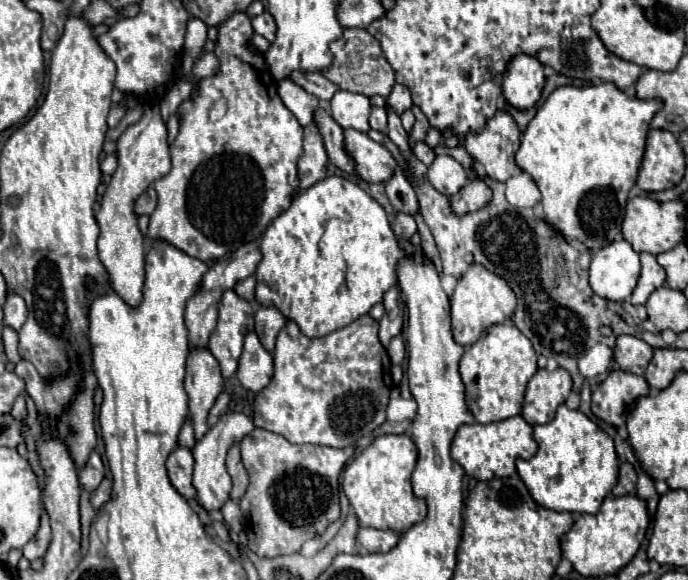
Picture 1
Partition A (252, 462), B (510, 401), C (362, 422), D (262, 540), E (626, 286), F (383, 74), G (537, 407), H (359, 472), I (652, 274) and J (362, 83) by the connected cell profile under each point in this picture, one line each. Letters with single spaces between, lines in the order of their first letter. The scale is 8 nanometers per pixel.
A D
B
C
E
F J
G
H
I

